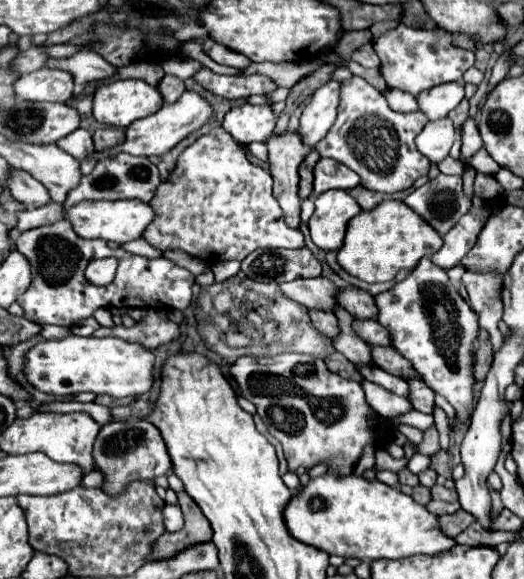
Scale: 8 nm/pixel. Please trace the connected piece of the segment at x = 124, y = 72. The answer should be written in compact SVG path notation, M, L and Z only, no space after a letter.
M132 62L128 66L122 66L118 70L118 76L114 76L110 80L116 80L116 78L140 78L140 80L148 82L150 86L158 88L160 80L164 78L164 70L156 62Z

